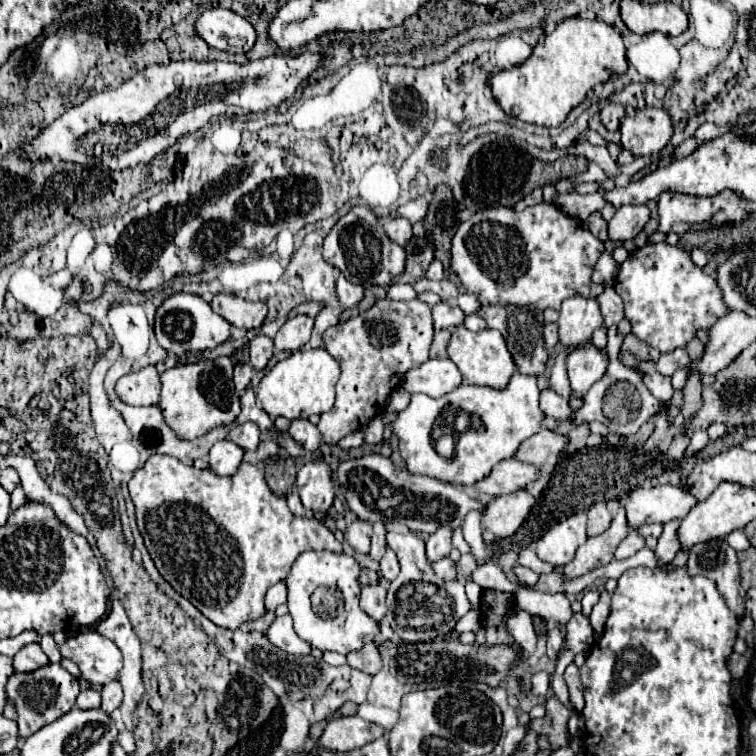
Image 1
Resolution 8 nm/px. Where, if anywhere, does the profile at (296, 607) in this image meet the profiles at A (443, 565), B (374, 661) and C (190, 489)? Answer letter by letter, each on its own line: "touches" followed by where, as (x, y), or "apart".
A: apart
B: touches (361, 647)
C: touches (314, 550)

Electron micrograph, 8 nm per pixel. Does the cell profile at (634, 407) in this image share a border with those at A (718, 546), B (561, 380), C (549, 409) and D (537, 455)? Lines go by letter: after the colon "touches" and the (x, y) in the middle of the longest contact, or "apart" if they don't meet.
A: apart
B: touches (579, 406)
C: touches (567, 418)
D: touches (558, 433)

